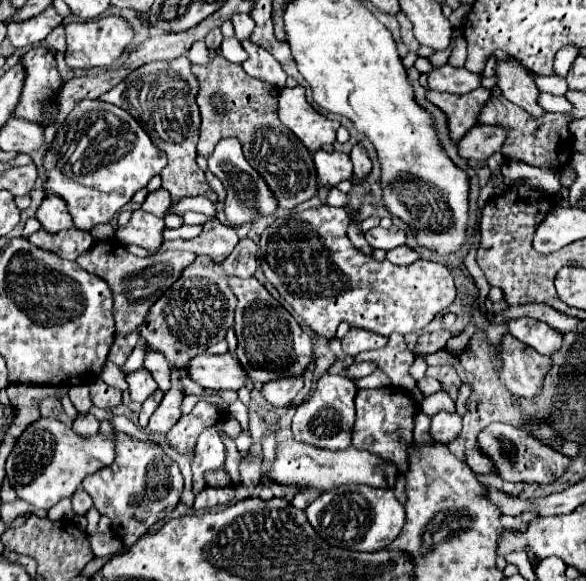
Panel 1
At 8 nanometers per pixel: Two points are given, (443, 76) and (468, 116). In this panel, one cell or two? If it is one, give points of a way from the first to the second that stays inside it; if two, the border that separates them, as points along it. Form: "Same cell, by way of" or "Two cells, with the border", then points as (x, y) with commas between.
Two cells, with the border (429, 90), (453, 94), (466, 94), (470, 91), (478, 89), (478, 87), (481, 87)

